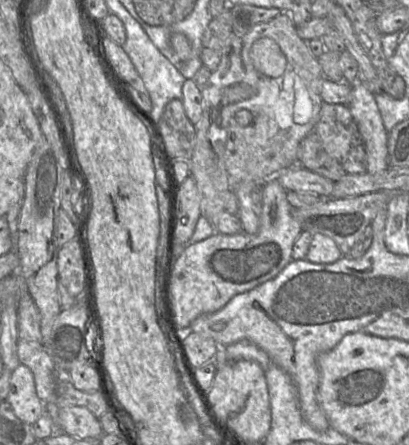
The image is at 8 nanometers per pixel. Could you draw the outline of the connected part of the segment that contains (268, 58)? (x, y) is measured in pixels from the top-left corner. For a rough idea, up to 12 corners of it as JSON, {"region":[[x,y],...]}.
{"region":[[270,38],[251,46],[254,69],[268,77],[282,75],[284,54]]}

